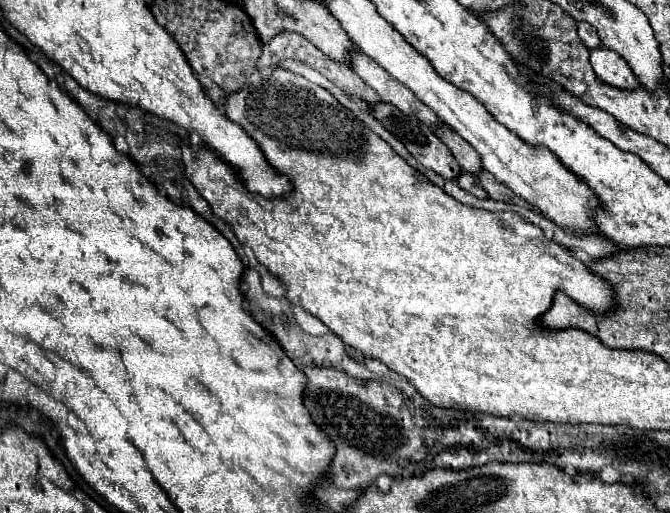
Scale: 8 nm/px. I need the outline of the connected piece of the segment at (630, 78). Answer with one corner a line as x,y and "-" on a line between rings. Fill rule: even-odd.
594,48
590,50
590,62
596,76
610,86
616,86
622,90
634,90
640,86
638,78
634,76
626,60
622,60
622,56
616,54
614,50

